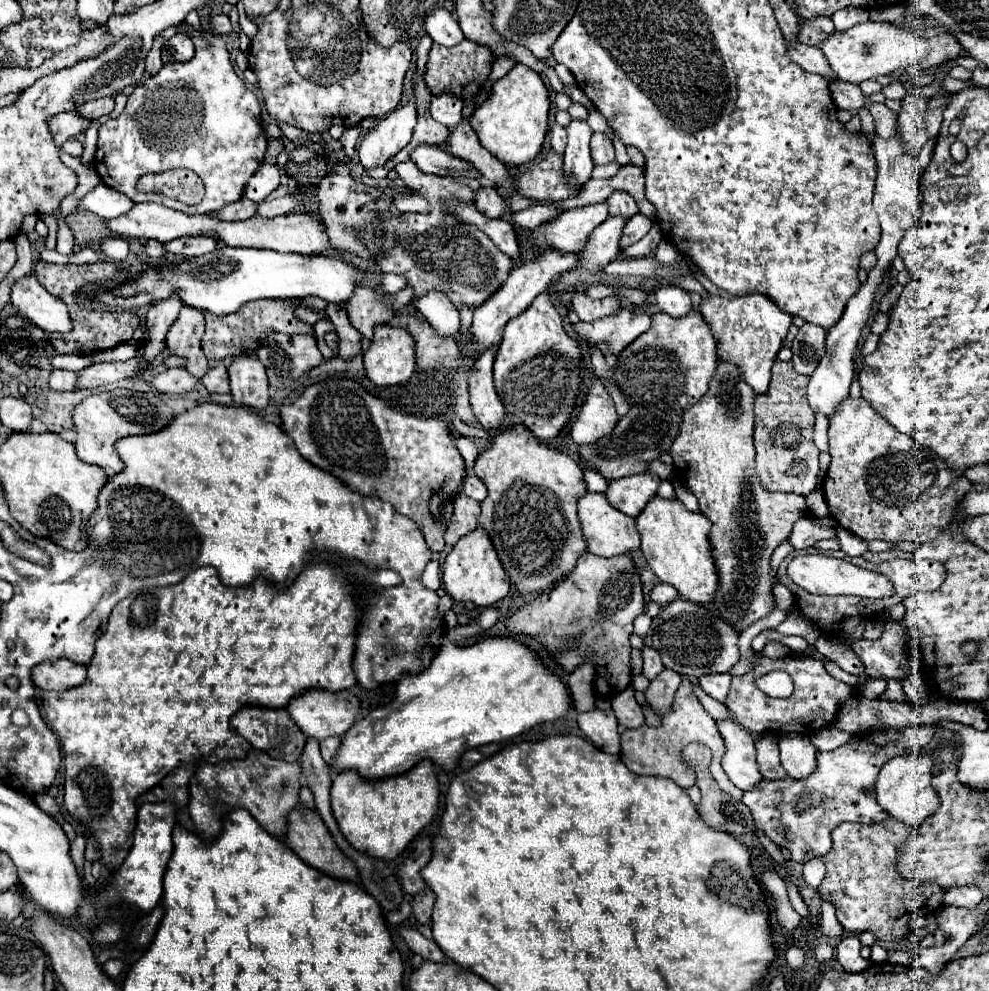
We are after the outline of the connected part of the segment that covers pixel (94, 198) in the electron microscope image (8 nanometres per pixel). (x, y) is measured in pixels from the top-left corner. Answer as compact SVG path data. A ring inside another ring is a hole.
M99 183L91 193L87 193L79 205L87 211L93 211L95 215L99 215L103 219L119 217L133 207L133 203L127 197L123 197L121 193L117 193L115 189L103 185L103 183Z

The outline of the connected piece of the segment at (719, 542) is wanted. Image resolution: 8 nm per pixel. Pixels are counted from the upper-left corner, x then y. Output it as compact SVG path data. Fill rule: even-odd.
M721 361L717 365L717 373L709 383L709 393L701 397L697 405L687 409L681 417L679 435L675 437L669 453L673 457L673 463L677 469L683 471L683 477L687 485L693 489L695 497L699 499L701 513L713 523L709 531L711 541L711 553L717 565L719 575L719 587L715 605L721 613L721 617L737 631L743 633L749 629L757 619L769 615L775 609L771 587L771 553L773 549L785 541L793 529L793 523L799 517L807 515L807 505L801 495L795 493L771 493L761 485L761 479L755 471L755 447L753 447L753 389L745 385L739 377L739 371L731 365Z

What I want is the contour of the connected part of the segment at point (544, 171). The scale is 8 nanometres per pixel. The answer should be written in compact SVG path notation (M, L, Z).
M549 151L549 155L535 163L519 177L519 195L535 201L561 201L577 195L579 191L561 173L563 159Z

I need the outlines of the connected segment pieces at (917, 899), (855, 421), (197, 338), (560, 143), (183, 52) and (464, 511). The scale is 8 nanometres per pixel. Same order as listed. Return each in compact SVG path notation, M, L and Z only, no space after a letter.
M885 819L883 823L875 823L875 825L859 825L859 823L841 823L831 831L831 839L833 839L833 847L827 853L827 857L823 857L823 863L827 867L827 875L821 881L821 885L817 887L817 895L823 901L829 901L835 905L837 909L837 919L843 925L843 929L847 933L863 933L869 931L873 933L879 941L895 941L895 939L903 939L909 933L909 915L919 911L923 905L943 905L943 889L941 887L933 887L933 883L929 881L911 881L901 877L895 871L895 857L897 857L897 849L907 841L909 833L913 829L907 829L905 825L899 825L899 821L895 819Z
M847 399L839 407L839 413L829 419L829 455L831 467L827 471L823 493L831 511L831 517L853 535L873 541L915 541L925 543L941 535L955 521L955 511L965 493L973 489L965 475L959 475L931 449L919 447L913 437L899 433L887 425L863 399Z
M181 309L177 321L171 325L167 333L167 347L171 355L187 359L185 369L199 379L209 369L207 357L201 351L203 329L205 329L205 321L199 309Z
M553 125L549 137L551 137L553 151L559 153L559 155L563 155L565 153L565 145L567 145L567 131L563 127L559 127L559 125Z
M177 33L171 39L167 39L163 43L163 49L161 49L161 61L163 63L189 61L193 55L195 55L193 41L187 35L183 35L183 33Z
M459 495L455 499L455 511L449 521L449 527L445 531L445 543L455 545L463 535L471 533L477 527L477 517L481 513L481 507L477 501L471 501L467 495Z

